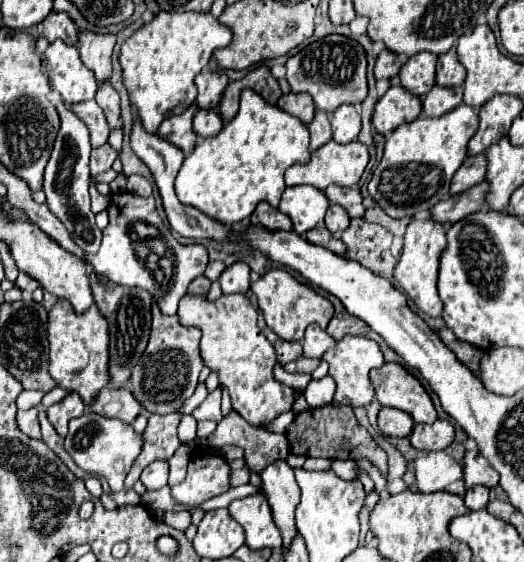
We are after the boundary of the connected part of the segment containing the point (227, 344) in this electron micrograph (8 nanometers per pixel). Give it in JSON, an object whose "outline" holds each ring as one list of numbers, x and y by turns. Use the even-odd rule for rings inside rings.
{"outline":[[228,294,222,296,216,302,206,302,202,304,200,312,196,314,196,298,194,296,184,296,180,300,178,306,178,314,180,314,180,322,184,326,200,326,204,340,200,340,200,356,204,360,204,364,210,370,218,370,220,372,220,386,226,386,230,392,230,400,232,400,232,408,252,426,264,428,270,422,274,422,280,414,290,412,292,404,294,404,294,396,292,396,292,388,274,380,272,376,272,368,276,364,276,350,274,346,268,342,266,334,258,328,258,312,256,308,248,302,246,296,242,294]]}

